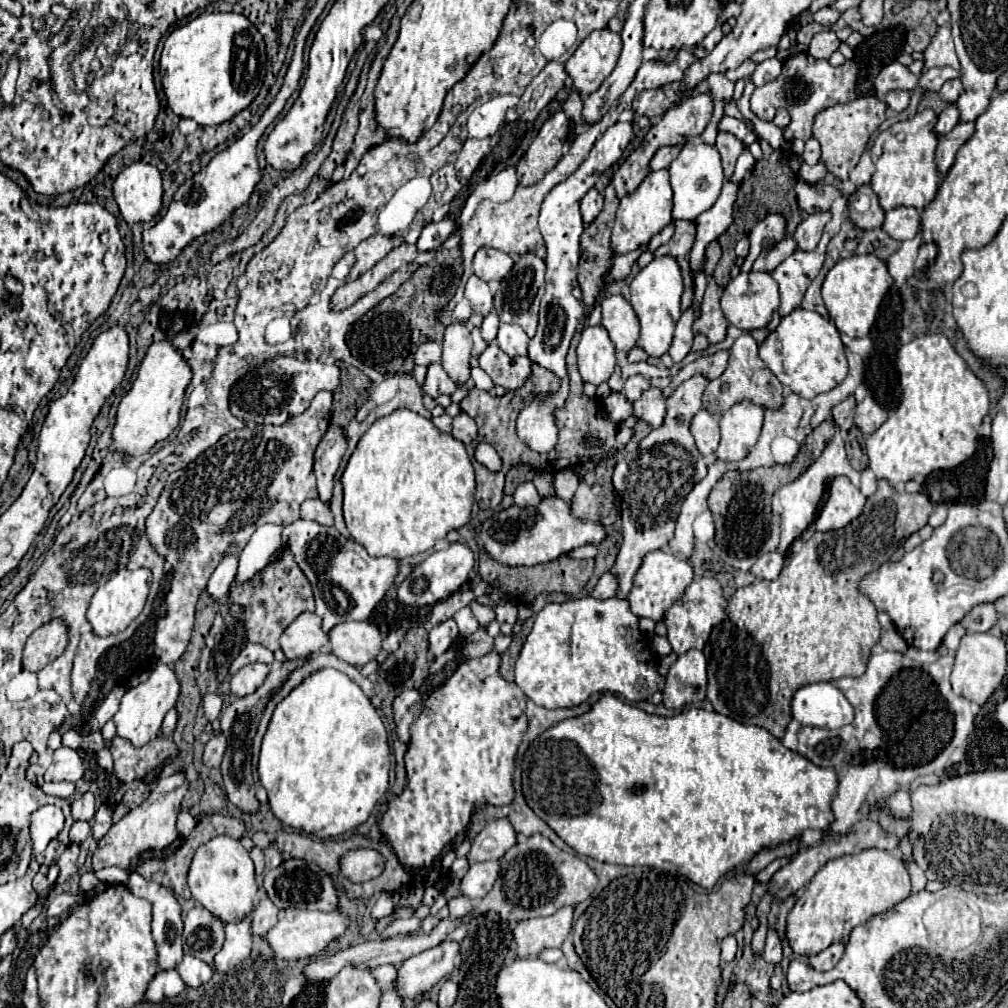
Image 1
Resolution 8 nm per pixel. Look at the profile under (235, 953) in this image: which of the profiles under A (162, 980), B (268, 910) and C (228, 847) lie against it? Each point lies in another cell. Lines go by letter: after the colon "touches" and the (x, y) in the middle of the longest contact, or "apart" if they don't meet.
A: apart
B: touches (250, 926)
C: touches (237, 921)

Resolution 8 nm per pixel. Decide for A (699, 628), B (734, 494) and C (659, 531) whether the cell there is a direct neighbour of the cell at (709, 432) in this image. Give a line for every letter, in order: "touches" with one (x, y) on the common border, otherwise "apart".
A: apart
B: apart
C: touches (693, 435)

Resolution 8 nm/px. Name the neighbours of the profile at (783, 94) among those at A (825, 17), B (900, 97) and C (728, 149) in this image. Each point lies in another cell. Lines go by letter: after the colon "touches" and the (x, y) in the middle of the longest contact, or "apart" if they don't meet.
A: apart
B: apart
C: apart

